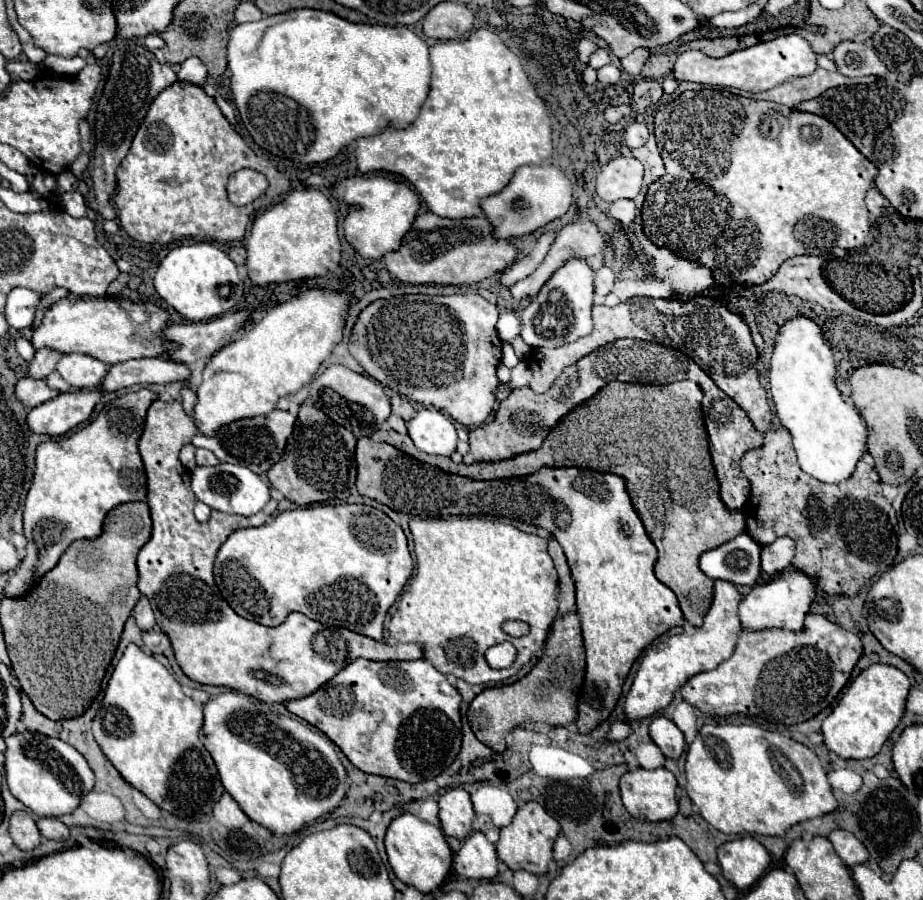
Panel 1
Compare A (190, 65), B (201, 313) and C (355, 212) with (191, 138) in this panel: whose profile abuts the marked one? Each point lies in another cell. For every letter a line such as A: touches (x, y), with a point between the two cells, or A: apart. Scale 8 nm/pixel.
A: touches (190, 83)
B: touches (205, 240)
C: apart

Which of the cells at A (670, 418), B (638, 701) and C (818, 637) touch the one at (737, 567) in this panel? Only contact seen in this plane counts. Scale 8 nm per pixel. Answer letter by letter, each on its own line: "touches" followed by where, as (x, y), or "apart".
A: touches (712, 549)
B: touches (725, 581)
C: apart

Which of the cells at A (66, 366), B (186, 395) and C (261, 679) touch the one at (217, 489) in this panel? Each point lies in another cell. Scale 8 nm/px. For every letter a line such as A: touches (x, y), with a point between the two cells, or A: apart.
A: apart
B: apart
C: touches (242, 515)

